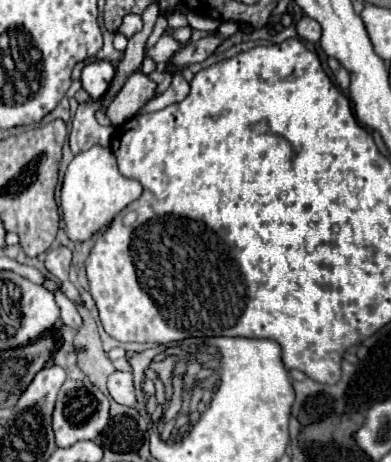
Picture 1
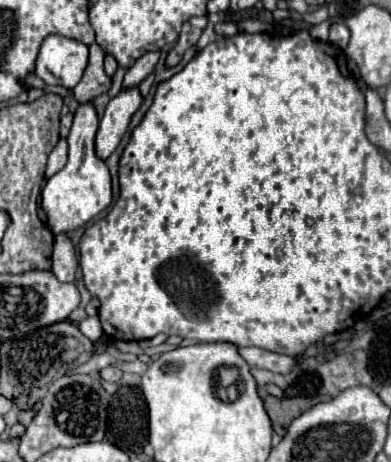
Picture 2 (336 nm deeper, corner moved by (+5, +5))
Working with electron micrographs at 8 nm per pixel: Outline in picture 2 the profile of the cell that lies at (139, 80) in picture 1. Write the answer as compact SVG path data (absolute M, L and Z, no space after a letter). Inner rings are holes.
M97 43L89 45L89 65L87 65L87 71L85 71L83 79L79 81L79 85L73 89L75 99L79 103L89 103L95 97L107 93L109 87L111 87L111 77L103 71L103 59L99 59L99 55L105 55L103 49Z

